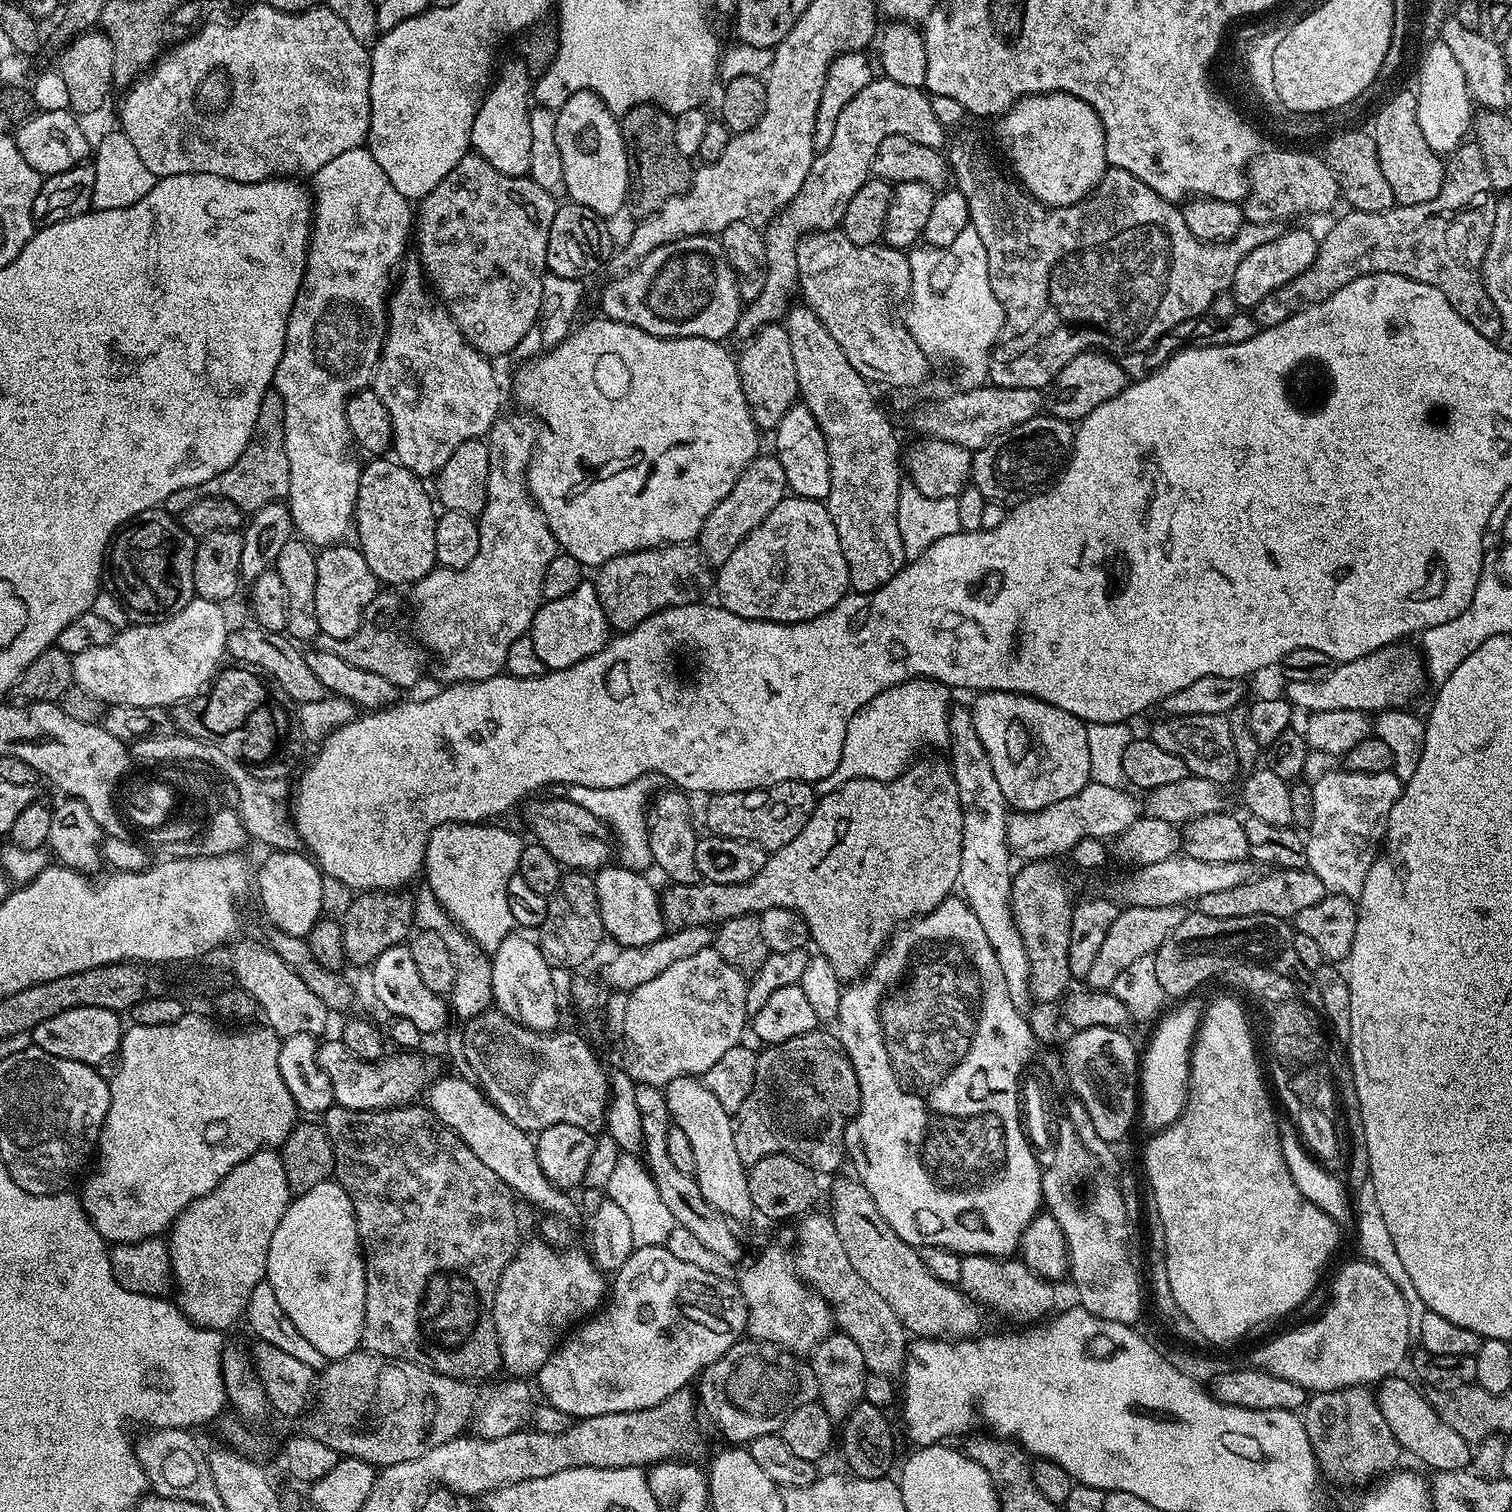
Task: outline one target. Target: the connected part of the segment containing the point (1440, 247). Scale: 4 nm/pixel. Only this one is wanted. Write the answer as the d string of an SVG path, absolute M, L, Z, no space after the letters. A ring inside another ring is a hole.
M1465 142L1451 153L1447 161L1444 185L1438 198L1418 206L1401 204L1385 212L1345 211L1345 216L1324 237L1322 235L1319 237L1312 267L1298 274L1298 278L1286 282L1286 286L1274 290L1274 294L1266 294L1266 298L1262 298L1262 302L1258 302L1258 306L1251 309L1250 314L1260 328L1278 326L1300 309L1330 298L1335 292L1342 290L1346 282L1354 282L1354 278L1362 278L1370 274L1398 274L1442 290L1450 306L1454 306L1454 310L1458 310L1458 314L1462 314L1462 318L1466 318L1466 322L1474 326L1474 330L1478 330L1482 338L1499 341L1504 332L1504 323L1500 311L1492 304L1482 275L1484 261L1489 255L1488 243L1493 243L1494 240L1497 207L1498 196L1490 182L1490 174L1486 174L1486 162L1482 162L1482 150L1478 150L1475 142ZM1462 208L1481 208L1482 216L1473 216L1468 210L1462 212L1460 211Z

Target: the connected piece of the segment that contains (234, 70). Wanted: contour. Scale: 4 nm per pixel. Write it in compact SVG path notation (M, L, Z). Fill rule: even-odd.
M260 2L253 8L246 9L233 24L207 24L193 31L175 46L169 47L166 55L156 61L151 71L133 80L125 91L129 92L125 94L124 101L120 104L119 131L124 132L142 158L143 165L153 176L159 178L174 174L218 174L234 182L257 184L273 178L292 178L297 175L295 172L315 174L318 170L322 170L322 166L326 166L326 162L338 158L338 154L346 154L346 150L359 148L367 141L370 123L368 87L372 73L370 52L365 44L354 38L354 34L350 34L346 22L342 22L338 14L323 6L308 8L304 12L283 12L266 2Z

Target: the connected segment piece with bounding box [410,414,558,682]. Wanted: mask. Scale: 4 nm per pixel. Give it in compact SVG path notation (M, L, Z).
M501 415L492 423L486 437L490 454L490 478L486 478L486 506L478 517L478 554L474 554L470 566L462 570L437 566L410 588L412 608L416 611L415 639L431 655L432 652L436 655L440 663L436 672L444 682L489 680L491 676L501 675L505 671L504 663L506 654L510 654L510 645L519 636L529 635L532 620L544 600L542 578L546 578L546 566L550 566L558 554L554 534L542 510L528 492L528 464L538 443L538 428L527 415L519 415Z

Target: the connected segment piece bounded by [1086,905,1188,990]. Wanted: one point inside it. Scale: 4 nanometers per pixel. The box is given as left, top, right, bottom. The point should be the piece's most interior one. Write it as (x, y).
(1138, 931)

